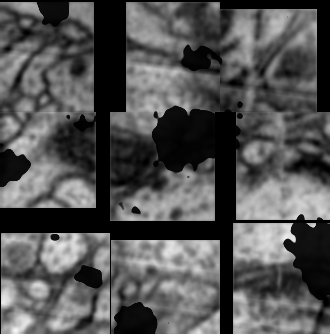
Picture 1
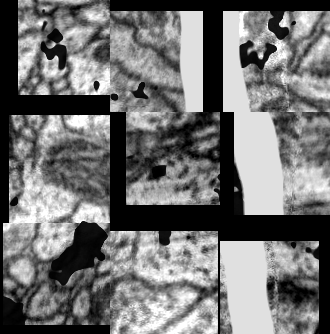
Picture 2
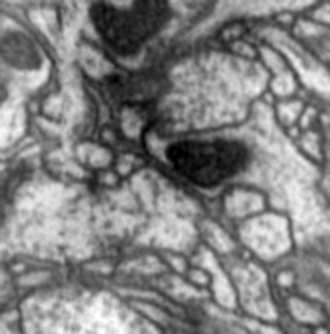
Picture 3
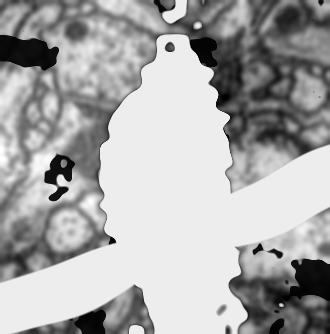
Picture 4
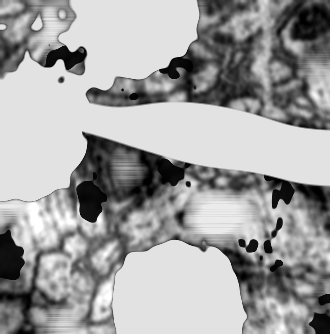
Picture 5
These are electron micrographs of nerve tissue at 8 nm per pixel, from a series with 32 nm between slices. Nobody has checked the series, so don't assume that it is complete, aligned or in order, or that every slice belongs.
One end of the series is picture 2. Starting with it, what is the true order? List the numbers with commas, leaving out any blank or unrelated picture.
2, 4, 1, 5, 3

